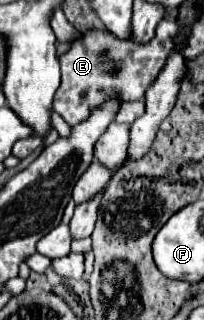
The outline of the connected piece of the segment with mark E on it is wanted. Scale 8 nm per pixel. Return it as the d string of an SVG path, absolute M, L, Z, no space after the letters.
M163 19L157 25L157 33L149 43L139 45L133 41L121 41L117 47L117 57L113 33L101 29L85 31L77 41L71 41L69 49L59 57L61 87L57 89L53 109L67 121L67 125L77 125L85 121L93 109L101 107L113 97L119 97L121 101L143 99L147 87L153 83L153 79L157 79L159 71L165 67L180 29L181 25L173 19Z

